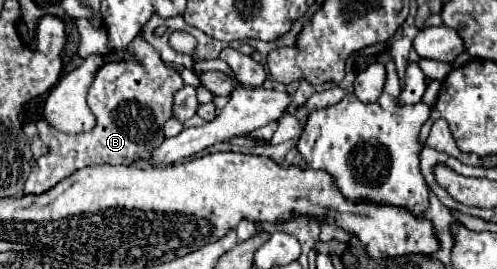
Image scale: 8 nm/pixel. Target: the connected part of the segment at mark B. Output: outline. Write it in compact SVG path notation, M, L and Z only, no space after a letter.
M137 37L129 51L135 53L135 61L115 61L105 63L89 91L87 105L95 115L95 127L85 133L67 135L59 133L45 119L37 123L41 141L49 147L49 155L43 155L35 161L33 171L25 183L23 195L41 195L53 189L59 181L71 177L81 167L97 167L97 165L129 165L135 159L145 159L153 147L163 143L163 123L171 117L173 95L183 87L183 79L179 71L165 65L159 59L159 53Z

